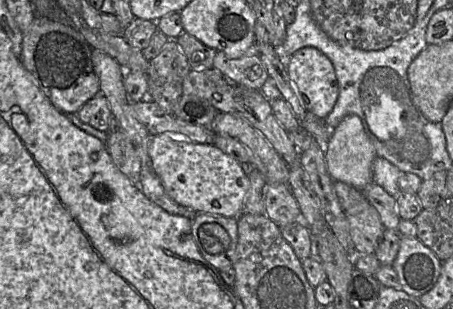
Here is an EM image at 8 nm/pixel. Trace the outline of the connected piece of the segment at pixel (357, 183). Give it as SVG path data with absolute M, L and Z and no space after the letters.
M346 115L331 131L325 150L325 160L328 173L334 181L346 183L362 191L373 182L372 164L376 157L375 147L357 115Z

